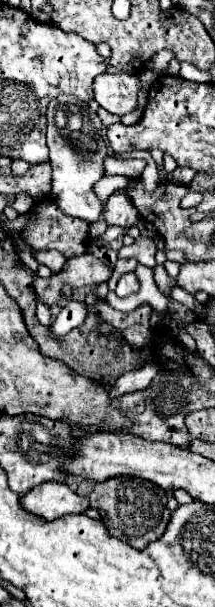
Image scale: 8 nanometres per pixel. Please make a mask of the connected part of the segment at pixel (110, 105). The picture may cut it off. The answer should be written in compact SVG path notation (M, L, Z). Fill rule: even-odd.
M102 73L100 77L94 79L94 93L98 105L114 115L126 115L136 109L140 87L142 87L140 75Z

